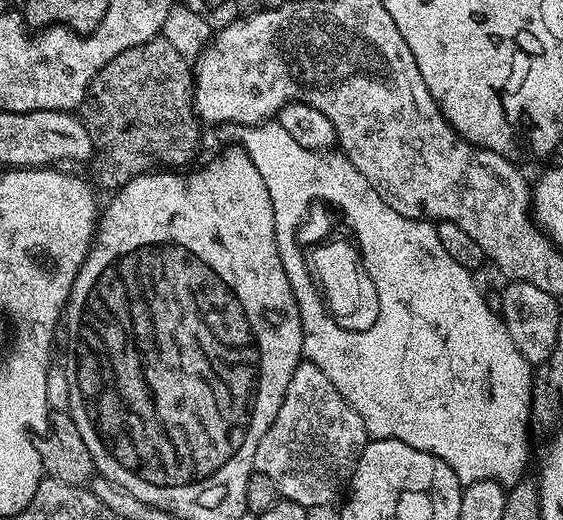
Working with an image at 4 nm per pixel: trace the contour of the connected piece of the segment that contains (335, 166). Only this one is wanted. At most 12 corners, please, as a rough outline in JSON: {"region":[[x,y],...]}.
{"region":[[236,125],[285,271],[351,211],[382,316],[303,325],[368,438],[464,487],[527,465],[533,366],[472,270],[342,152]]}

